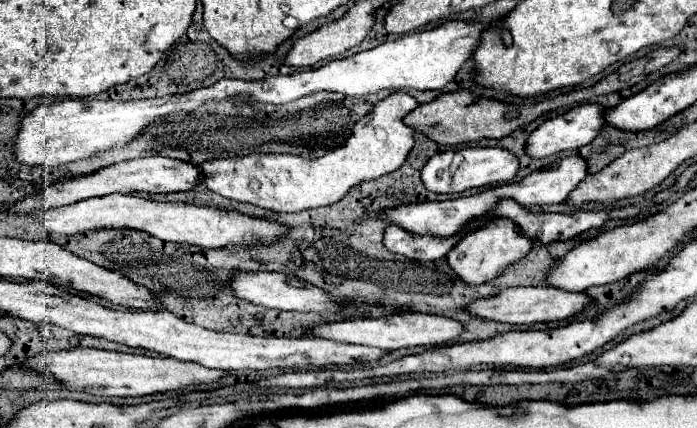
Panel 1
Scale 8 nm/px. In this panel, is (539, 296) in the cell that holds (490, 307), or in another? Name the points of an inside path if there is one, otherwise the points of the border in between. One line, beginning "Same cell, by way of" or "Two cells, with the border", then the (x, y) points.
Same cell, by way of (491, 311)

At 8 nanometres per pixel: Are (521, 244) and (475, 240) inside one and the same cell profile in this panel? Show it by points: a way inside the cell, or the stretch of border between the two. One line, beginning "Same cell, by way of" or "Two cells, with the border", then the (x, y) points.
Same cell, by way of (502, 244), (495, 248)

